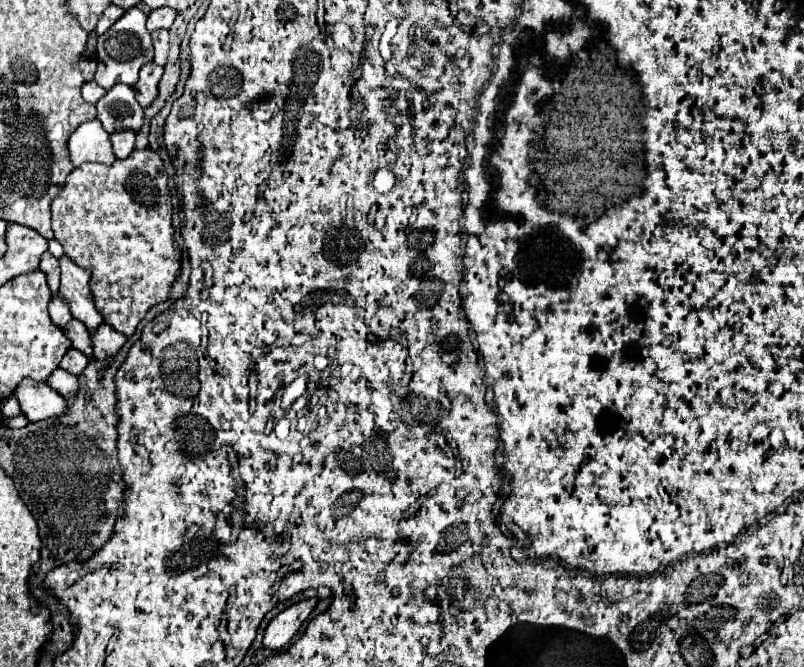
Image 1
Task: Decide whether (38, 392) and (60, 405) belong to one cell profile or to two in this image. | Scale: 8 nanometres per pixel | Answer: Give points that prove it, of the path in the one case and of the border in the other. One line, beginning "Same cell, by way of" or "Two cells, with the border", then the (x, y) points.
Same cell, by way of (47, 399)

